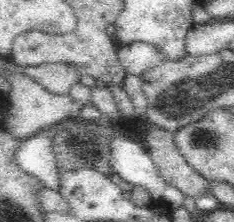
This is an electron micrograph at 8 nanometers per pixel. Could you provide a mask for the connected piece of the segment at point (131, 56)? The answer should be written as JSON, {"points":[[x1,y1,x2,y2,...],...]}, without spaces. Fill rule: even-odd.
{"points":[[144,42,120,46,118,48,118,60,120,60,124,72,130,74,130,76,136,76,136,78,140,78,146,72,168,62,166,56,162,56,158,50,154,50,152,46,144,44]]}

